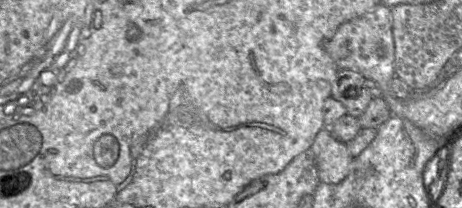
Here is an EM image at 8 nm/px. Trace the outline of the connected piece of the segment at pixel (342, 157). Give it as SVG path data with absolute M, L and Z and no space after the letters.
M328 127L317 133L311 150L315 155L320 182L337 184L347 176L352 156L346 144L337 140Z

